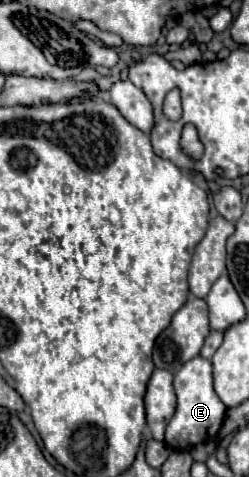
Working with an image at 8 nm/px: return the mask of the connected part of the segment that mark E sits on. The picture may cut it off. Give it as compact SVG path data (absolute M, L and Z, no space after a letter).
M196 356L188 360L176 374L174 374L174 392L176 392L176 412L166 426L166 444L174 450L190 450L192 446L212 440L226 416L226 406L216 396L212 386L212 362Z

